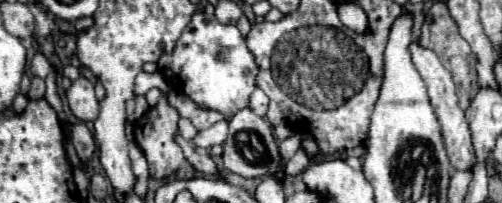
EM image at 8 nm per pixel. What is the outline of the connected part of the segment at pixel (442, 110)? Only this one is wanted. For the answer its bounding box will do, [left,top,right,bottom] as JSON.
[410,42,476,170]

